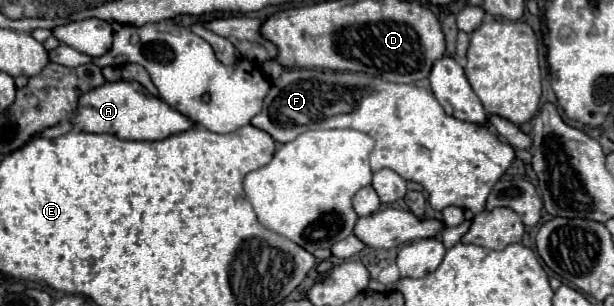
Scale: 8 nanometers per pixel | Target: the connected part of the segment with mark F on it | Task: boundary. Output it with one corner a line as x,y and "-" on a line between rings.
286,69
286,71
272,83
272,89
270,89
268,97
264,99
264,109
262,109
260,115
256,115
256,117
252,119
252,125
272,135
272,139
274,139
276,143
275,153
284,143
294,141
296,135
304,133
304,129
336,129
336,127
344,129
344,127
350,127
350,129
364,131
364,133
368,133
368,135
376,141
374,151
372,151
372,155
370,155
372,171
380,171
382,167
388,167
388,169
396,171
398,175
402,175
404,179
410,179
410,181
420,183
420,185
430,193
430,199
428,199
428,201
430,201
430,205
432,205
436,211
442,211
442,209
448,207
448,205
456,205
456,207
462,207
462,209
470,209
474,215
476,215
476,213
482,213
482,211
486,209
486,199
488,199
488,195
490,195
490,191
492,191
492,187
494,187
494,183
504,175
504,171
506,171
506,169
512,165
512,161
516,159
514,149
512,149
508,143
500,141
498,135
494,135
492,131
488,131
486,125
478,125
478,123
470,123
470,121
460,121
460,119
456,119
456,117
446,115
444,107
436,101
436,97
434,97
432,91
428,91
428,89
424,89
424,87
416,87
416,85
392,83
392,81
386,81
386,79
382,79
382,77
374,77
374,75
368,75
368,73
352,73
352,71
340,71
340,73
338,73
338,71
322,71
322,69

